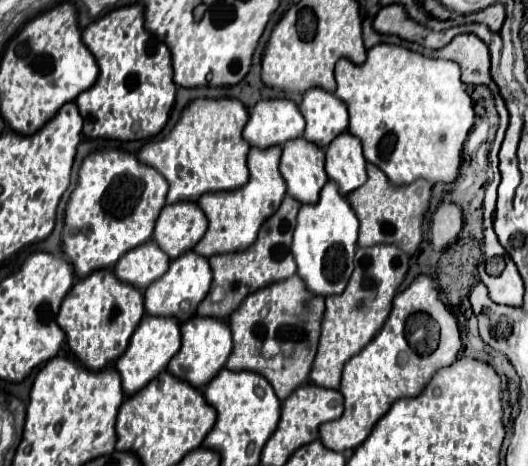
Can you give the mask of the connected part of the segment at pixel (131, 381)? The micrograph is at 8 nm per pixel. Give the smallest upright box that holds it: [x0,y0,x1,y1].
[115,316,181,396]

